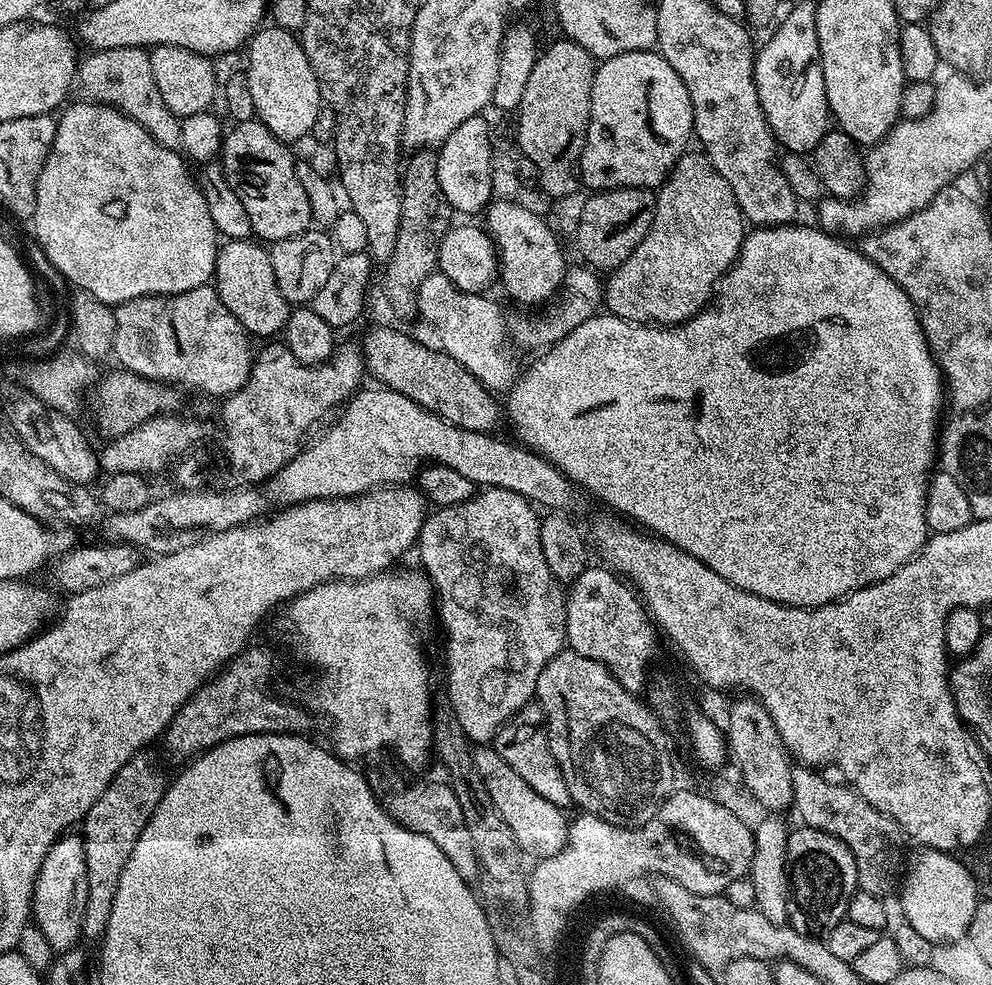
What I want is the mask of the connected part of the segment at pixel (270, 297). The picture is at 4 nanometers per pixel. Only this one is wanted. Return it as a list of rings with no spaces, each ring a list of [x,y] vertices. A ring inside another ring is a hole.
[[[252,238],[228,240],[225,245],[225,248],[223,245],[216,253],[214,287],[222,298],[226,310],[230,310],[230,314],[238,318],[245,332],[253,337],[272,336],[275,332],[283,333],[290,305],[282,290],[278,290],[269,249]]]

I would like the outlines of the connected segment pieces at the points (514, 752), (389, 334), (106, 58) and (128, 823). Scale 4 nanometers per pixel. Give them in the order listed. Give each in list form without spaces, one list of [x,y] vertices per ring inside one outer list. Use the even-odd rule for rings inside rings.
[[[530,702],[522,710],[516,712],[514,720],[515,723],[529,724],[532,728],[526,729],[521,736],[516,736],[512,726],[497,732],[494,737],[494,746],[498,750],[498,754],[502,754],[502,758],[506,758],[506,762],[514,770],[514,774],[521,776],[530,785],[530,790],[542,794],[542,798],[546,798],[546,802],[554,802],[554,806],[567,809],[573,803],[573,799],[566,786],[566,778],[550,750],[547,731],[541,727],[548,723],[548,715],[544,713],[544,707],[539,702]]]
[[[372,328],[362,343],[364,367],[376,379],[373,381],[402,393],[448,423],[462,430],[495,433],[500,420],[502,424],[501,401],[499,404],[489,388],[474,378],[466,366],[450,358],[447,352],[433,348],[419,344],[414,337],[396,328]]]
[[[116,47],[105,48],[93,51],[85,61],[81,61],[78,68],[78,86],[82,88],[85,99],[93,103],[108,104],[116,107],[120,112],[124,112],[132,120],[138,122],[143,128],[153,133],[156,141],[162,146],[172,151],[181,149],[181,119],[176,117],[174,113],[166,106],[166,102],[162,99],[162,94],[155,85],[154,74],[151,73],[150,60],[148,52],[138,47]]]
[[[145,750],[131,756],[126,762],[126,766],[122,766],[122,770],[118,770],[118,774],[114,774],[110,786],[106,786],[106,790],[102,790],[98,802],[94,802],[94,806],[90,806],[90,810],[84,813],[82,839],[86,854],[86,910],[80,931],[85,941],[87,939],[99,941],[103,937],[106,926],[110,922],[114,894],[118,894],[118,882],[122,882],[122,870],[126,866],[126,862],[130,862],[130,854],[134,854],[134,846],[138,846],[138,838],[142,834],[142,830],[146,830],[146,822],[150,822],[158,802],[164,796],[166,779],[164,780],[163,774],[160,773],[159,762],[150,753],[151,751]]]

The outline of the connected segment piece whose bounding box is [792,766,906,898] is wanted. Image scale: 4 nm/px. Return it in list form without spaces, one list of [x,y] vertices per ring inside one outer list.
[[[796,766],[792,769],[792,808],[800,815],[799,823],[805,828],[822,830],[838,838],[838,842],[846,842],[850,854],[854,854],[859,891],[885,898],[891,897],[891,892],[897,891],[902,865],[906,860],[904,831],[898,822],[894,822],[894,818],[870,806],[870,802],[866,802],[866,798],[862,798],[847,783],[835,784],[820,772],[823,771],[812,766]]]

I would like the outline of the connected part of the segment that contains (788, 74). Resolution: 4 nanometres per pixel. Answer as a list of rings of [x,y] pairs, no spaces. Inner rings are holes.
[[[796,4],[786,16],[787,12],[775,25],[776,33],[761,48],[759,45],[754,82],[762,114],[777,145],[789,153],[811,154],[830,128],[826,86],[820,65],[816,4]]]

